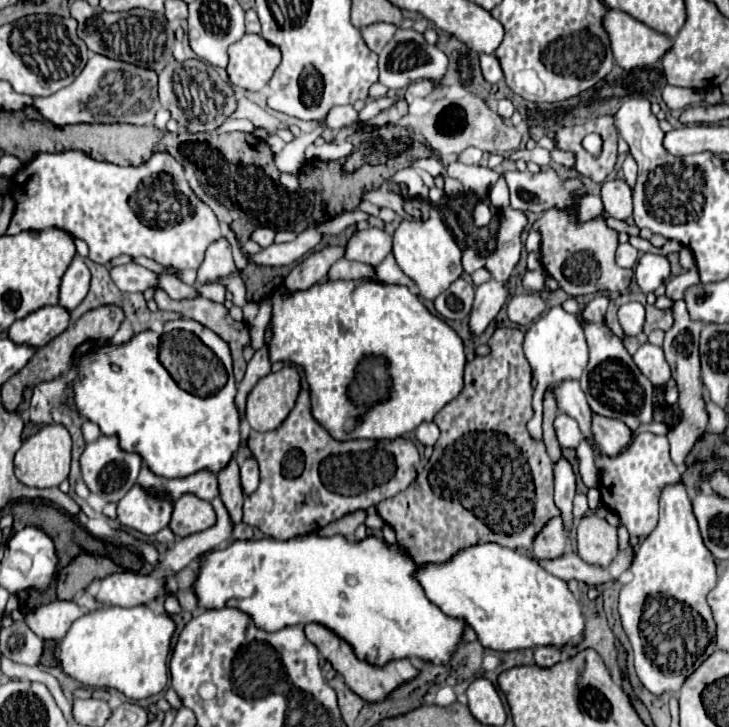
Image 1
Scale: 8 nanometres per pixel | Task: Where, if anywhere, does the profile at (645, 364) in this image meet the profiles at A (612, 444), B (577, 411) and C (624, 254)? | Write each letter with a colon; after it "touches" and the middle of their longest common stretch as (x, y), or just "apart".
A: apart
B: apart
C: apart

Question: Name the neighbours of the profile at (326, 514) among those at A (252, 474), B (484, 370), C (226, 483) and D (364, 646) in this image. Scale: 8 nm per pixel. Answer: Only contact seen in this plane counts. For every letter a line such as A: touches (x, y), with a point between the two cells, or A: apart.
A: touches (259, 475)
B: touches (400, 491)
C: touches (242, 508)
D: touches (291, 537)

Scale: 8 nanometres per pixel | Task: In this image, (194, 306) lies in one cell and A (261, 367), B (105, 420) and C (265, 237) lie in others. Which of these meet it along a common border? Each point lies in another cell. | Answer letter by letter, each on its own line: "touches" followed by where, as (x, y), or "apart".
A: touches (244, 373)
B: touches (221, 338)
C: apart

